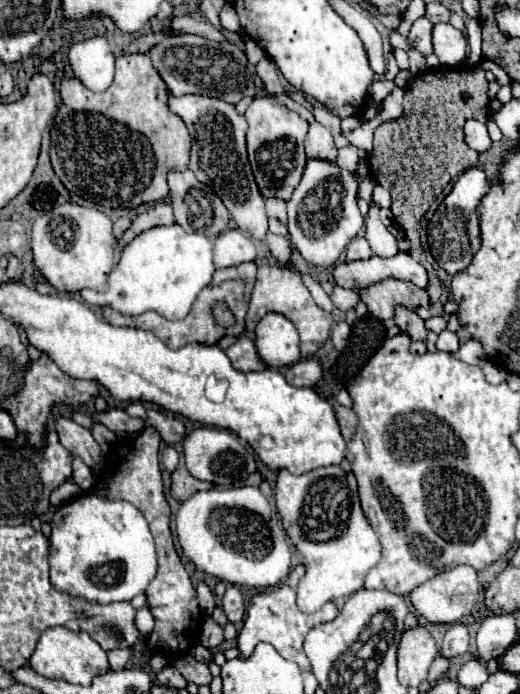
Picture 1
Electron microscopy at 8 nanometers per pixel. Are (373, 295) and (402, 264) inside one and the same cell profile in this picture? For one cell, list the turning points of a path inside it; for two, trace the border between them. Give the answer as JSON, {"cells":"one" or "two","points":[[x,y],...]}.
{"cells":"two","points":[[361,291],[368,288],[368,286],[373,286],[390,278],[412,282],[418,288],[426,289]]}

